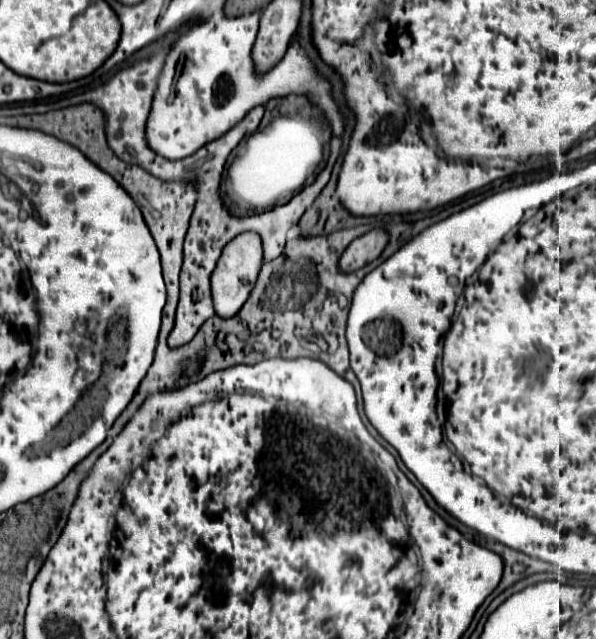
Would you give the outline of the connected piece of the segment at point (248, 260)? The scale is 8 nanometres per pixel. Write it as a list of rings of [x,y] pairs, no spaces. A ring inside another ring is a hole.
[[[253,231],[243,233],[225,245],[225,249],[217,261],[215,273],[211,275],[211,295],[215,301],[215,313],[219,317],[235,317],[239,313],[239,309],[247,303],[247,299],[257,283],[263,263],[265,263],[263,243],[261,243],[261,237]]]

